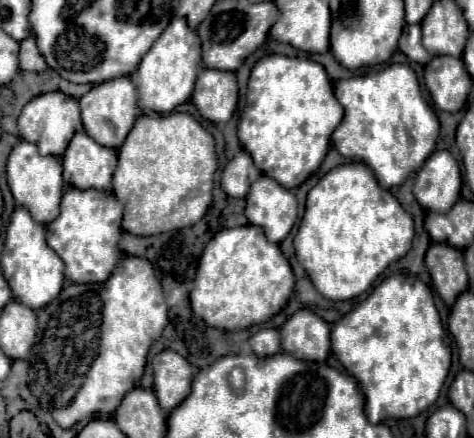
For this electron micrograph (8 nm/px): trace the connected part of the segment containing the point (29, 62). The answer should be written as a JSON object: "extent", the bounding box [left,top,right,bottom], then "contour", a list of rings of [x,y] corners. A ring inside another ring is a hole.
{"extent":[19,36,47,72],"contour":[[[33,36],[25,38],[21,42],[21,52],[19,52],[19,66],[21,70],[31,70],[31,72],[43,72],[47,70],[47,62],[43,54],[37,48],[37,42]]]}

